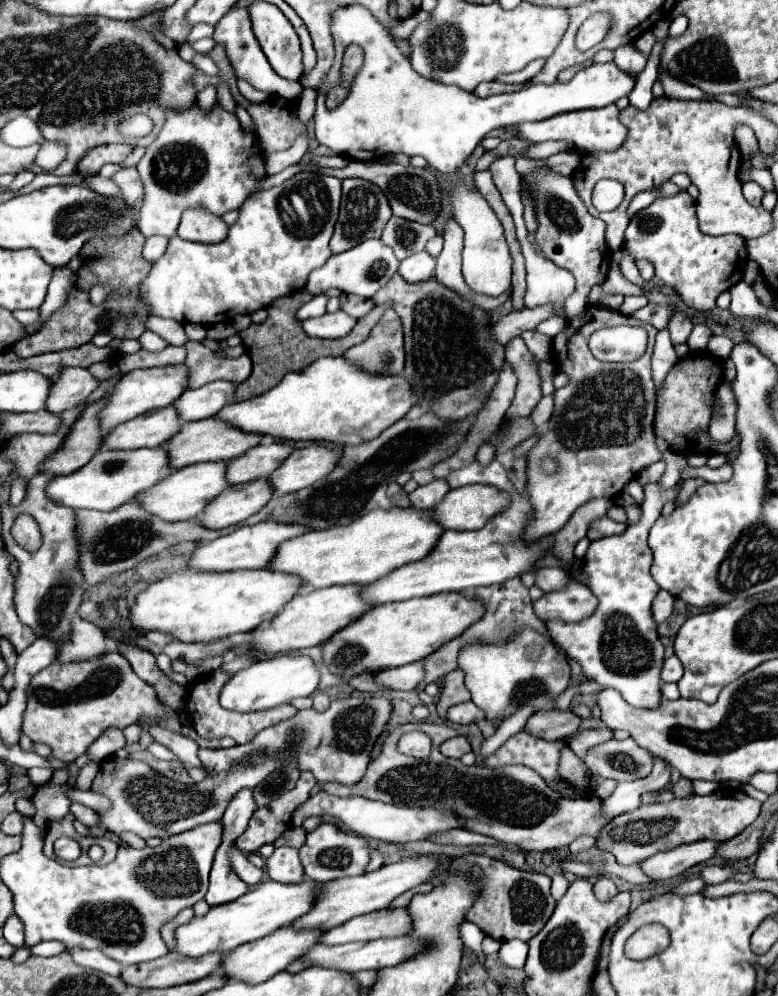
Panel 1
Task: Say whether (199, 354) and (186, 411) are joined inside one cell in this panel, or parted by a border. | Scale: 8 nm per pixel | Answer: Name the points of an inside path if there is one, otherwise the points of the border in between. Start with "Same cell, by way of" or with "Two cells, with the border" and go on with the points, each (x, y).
Two cells, with the border (188, 389), (196, 389), (202, 387), (203, 385), (206, 385), (207, 383), (211, 383), (211, 381), (218, 380), (234, 381), (238, 384)

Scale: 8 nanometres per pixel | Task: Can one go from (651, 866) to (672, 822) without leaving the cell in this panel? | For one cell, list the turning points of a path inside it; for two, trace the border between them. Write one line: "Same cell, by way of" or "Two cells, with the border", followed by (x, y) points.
Two cells, with the border (641, 862), (657, 853), (667, 852), (675, 849), (675, 847), (679, 847), (679, 845), (691, 844), (703, 839), (719, 840), (722, 842)

